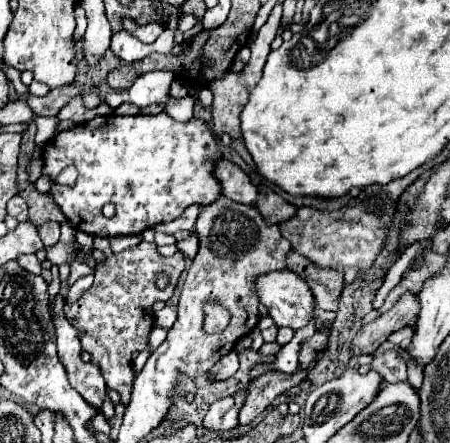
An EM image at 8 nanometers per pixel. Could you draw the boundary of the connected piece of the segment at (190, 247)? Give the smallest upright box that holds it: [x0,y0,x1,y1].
[176,233,198,259]

